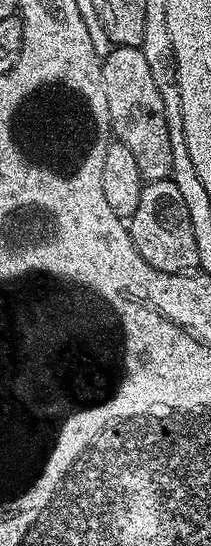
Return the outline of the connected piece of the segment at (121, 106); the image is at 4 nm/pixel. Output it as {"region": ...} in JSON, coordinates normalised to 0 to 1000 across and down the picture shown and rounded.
{"region":[[[555,82],[517,88],[512,104],[488,106],[493,150],[502,152],[507,187],[531,220],[531,242],[545,256],[573,258],[630,278],[649,293],[654,313],[687,333],[787,330],[820,322],[815,313],[815,245],[820,238],[796,236],[801,201],[777,196],[777,170],[730,152],[725,132],[692,112],[668,88],[635,84]]]}

